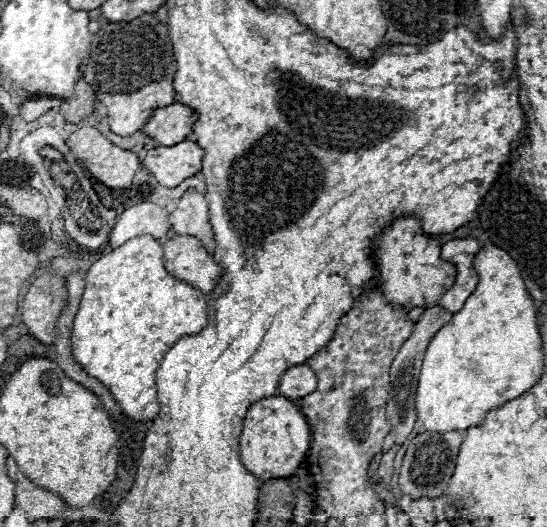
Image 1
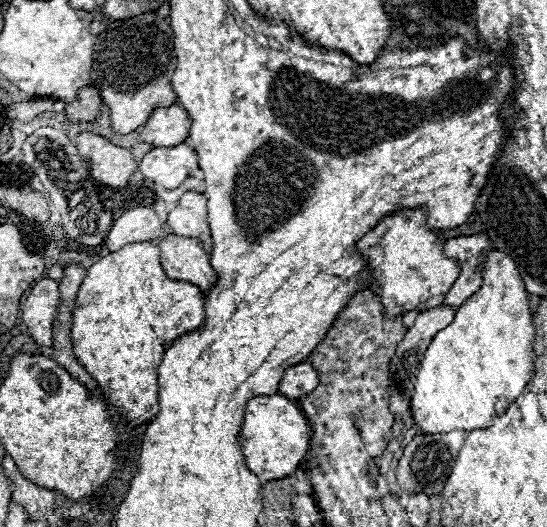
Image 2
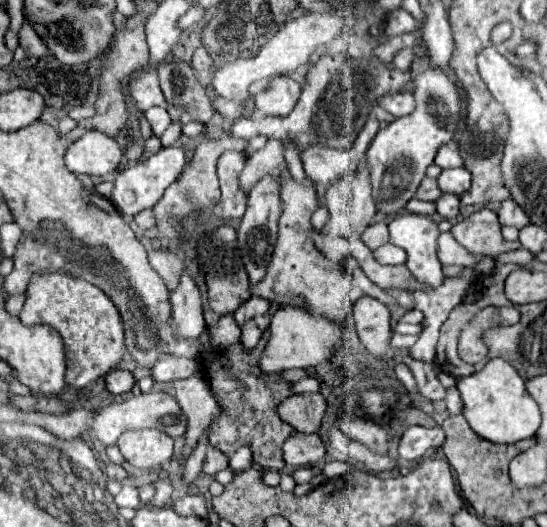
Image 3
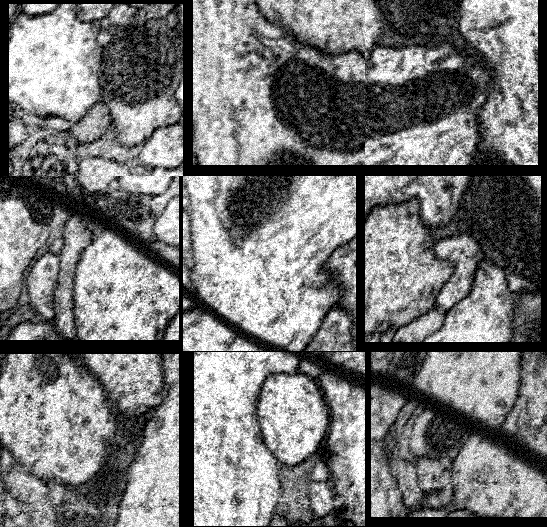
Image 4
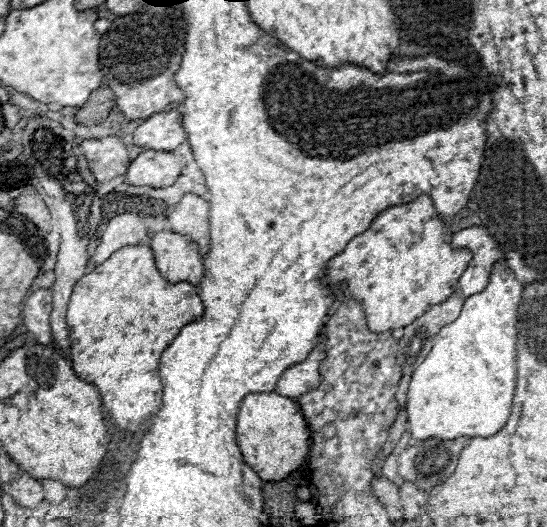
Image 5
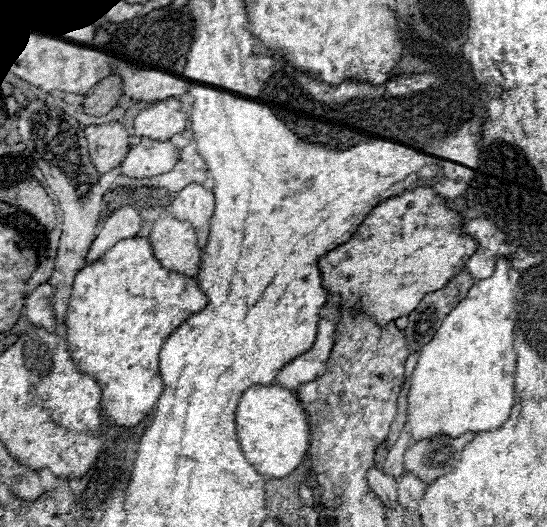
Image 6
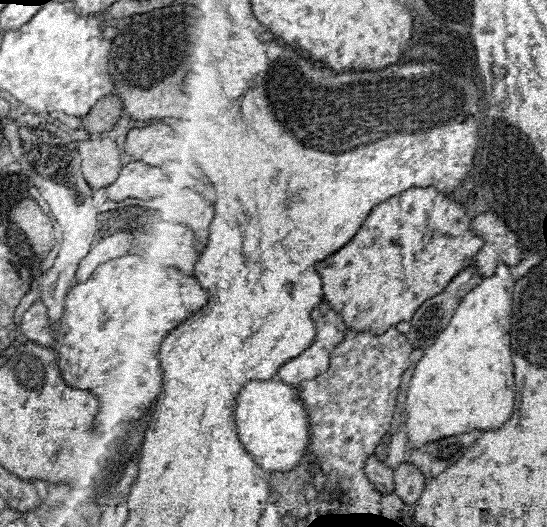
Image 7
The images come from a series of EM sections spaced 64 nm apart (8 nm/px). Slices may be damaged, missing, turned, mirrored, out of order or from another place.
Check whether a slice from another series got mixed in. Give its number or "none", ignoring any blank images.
3

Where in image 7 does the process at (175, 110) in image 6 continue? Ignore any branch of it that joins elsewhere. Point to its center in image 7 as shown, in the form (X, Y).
(154, 145)

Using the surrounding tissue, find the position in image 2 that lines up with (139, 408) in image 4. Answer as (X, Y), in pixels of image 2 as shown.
(137, 419)

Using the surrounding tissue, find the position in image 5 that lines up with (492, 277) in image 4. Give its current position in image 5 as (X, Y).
(505, 272)

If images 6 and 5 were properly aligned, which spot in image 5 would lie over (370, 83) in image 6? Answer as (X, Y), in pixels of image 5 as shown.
(372, 73)

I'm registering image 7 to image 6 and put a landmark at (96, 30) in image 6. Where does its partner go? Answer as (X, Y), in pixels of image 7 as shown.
(97, 26)

